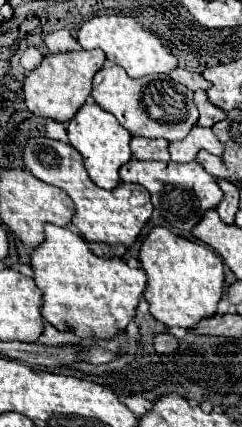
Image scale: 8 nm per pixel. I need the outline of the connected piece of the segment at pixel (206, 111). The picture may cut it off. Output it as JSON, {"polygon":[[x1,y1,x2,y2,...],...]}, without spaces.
{"polygon":[[196,90,196,92,194,92,194,102,196,102,198,110,200,110,198,126,210,128,210,126,214,126,216,122,220,122,220,120,226,118,226,112,220,110,220,108,216,108,216,106,212,106,212,102,208,100,208,96,206,96,204,90]]}

